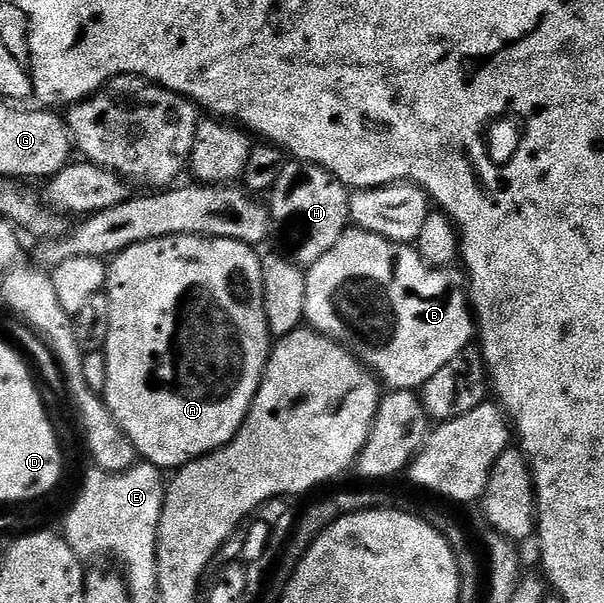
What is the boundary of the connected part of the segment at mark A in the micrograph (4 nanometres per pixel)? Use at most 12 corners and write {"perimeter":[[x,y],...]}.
{"perimeter":[[251,244],[113,256],[104,402],[163,469],[225,447],[272,350]]}

